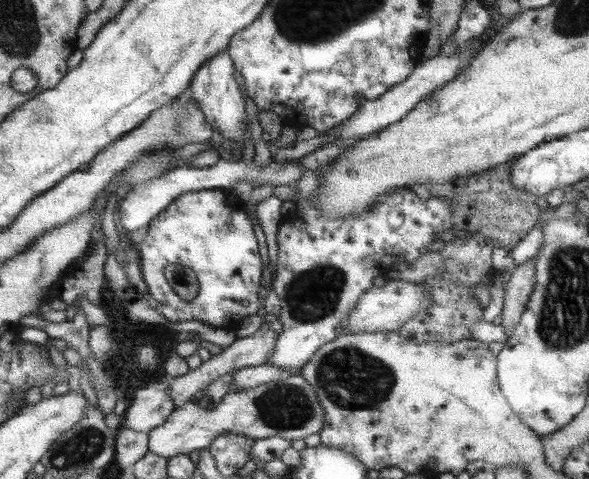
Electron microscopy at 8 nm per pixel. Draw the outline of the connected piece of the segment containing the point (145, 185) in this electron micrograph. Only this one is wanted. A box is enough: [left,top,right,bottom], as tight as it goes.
[117,156,303,232]

